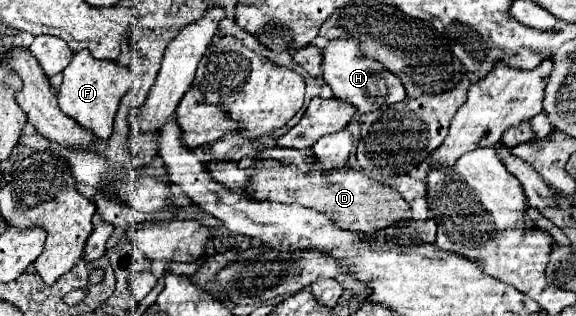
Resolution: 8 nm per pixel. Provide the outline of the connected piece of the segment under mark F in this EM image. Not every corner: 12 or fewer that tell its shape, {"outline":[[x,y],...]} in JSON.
{"outline":[[87,50],[73,54],[61,110],[101,140],[141,76]]}

